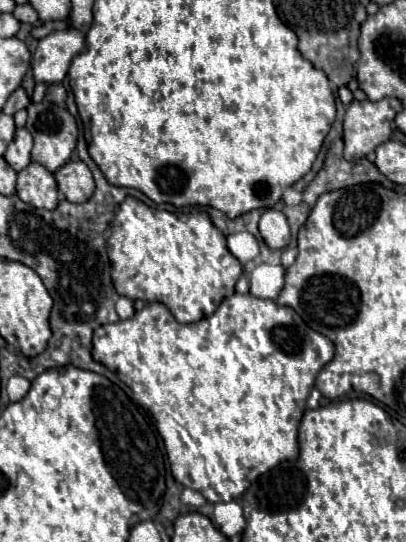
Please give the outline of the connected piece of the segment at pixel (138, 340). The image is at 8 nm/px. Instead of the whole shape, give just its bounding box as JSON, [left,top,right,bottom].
[92,293,335,503]

